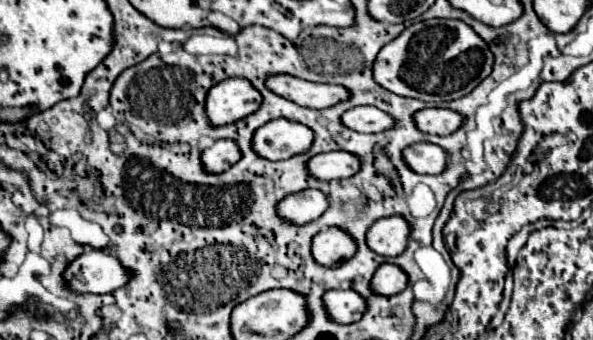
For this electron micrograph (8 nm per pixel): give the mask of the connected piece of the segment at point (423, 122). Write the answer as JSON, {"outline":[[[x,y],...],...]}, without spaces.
{"outline":[[[423,109],[415,113],[417,129],[423,133],[435,133],[435,135],[451,135],[455,133],[463,123],[465,117],[453,109]]]}

